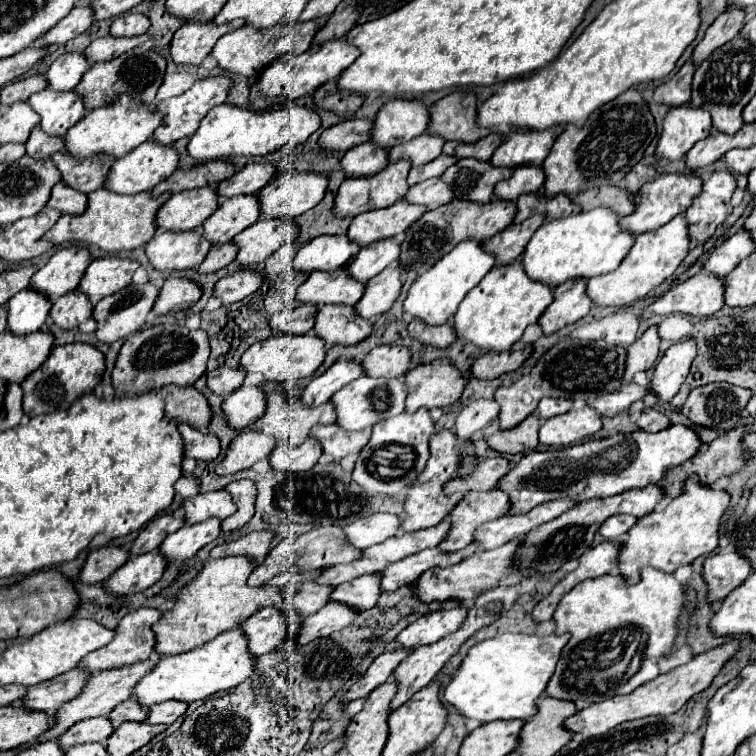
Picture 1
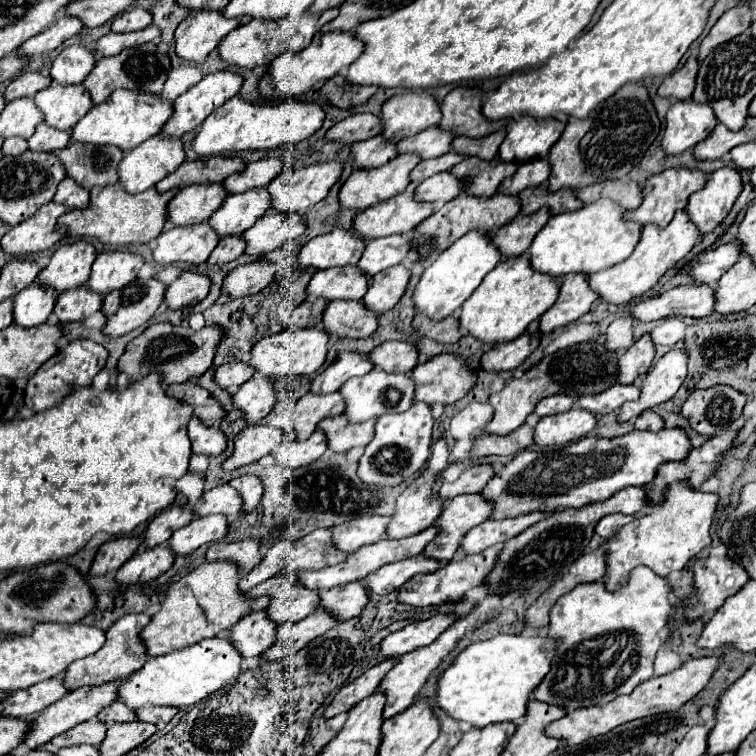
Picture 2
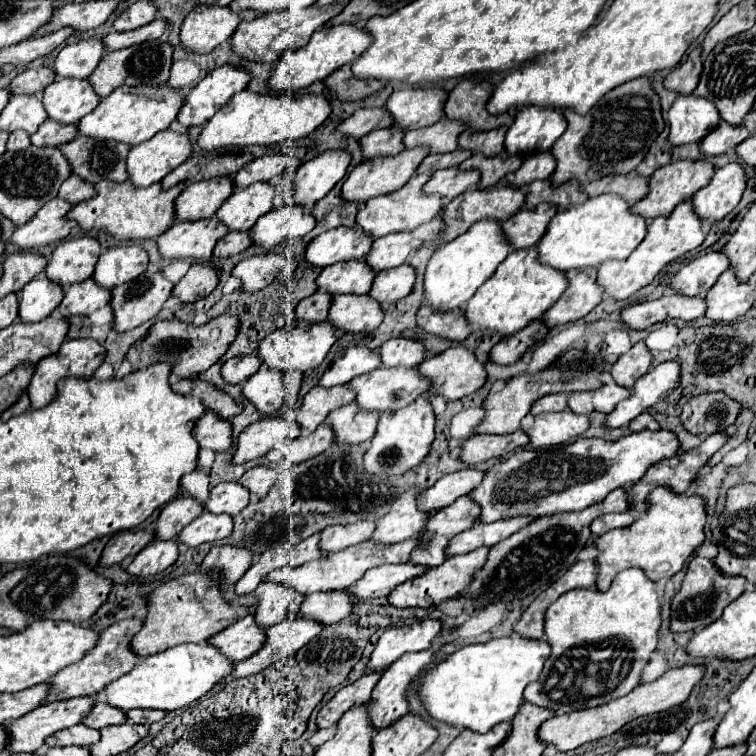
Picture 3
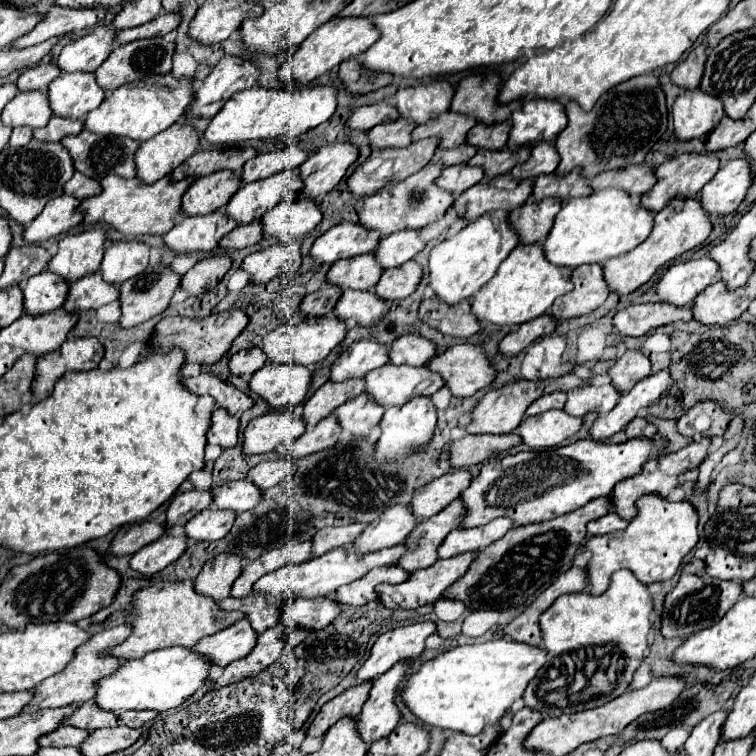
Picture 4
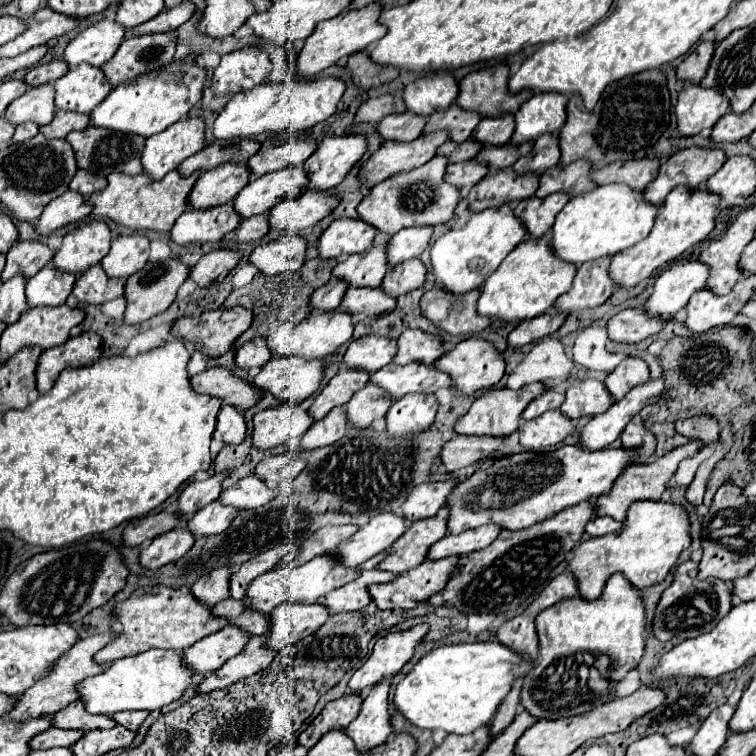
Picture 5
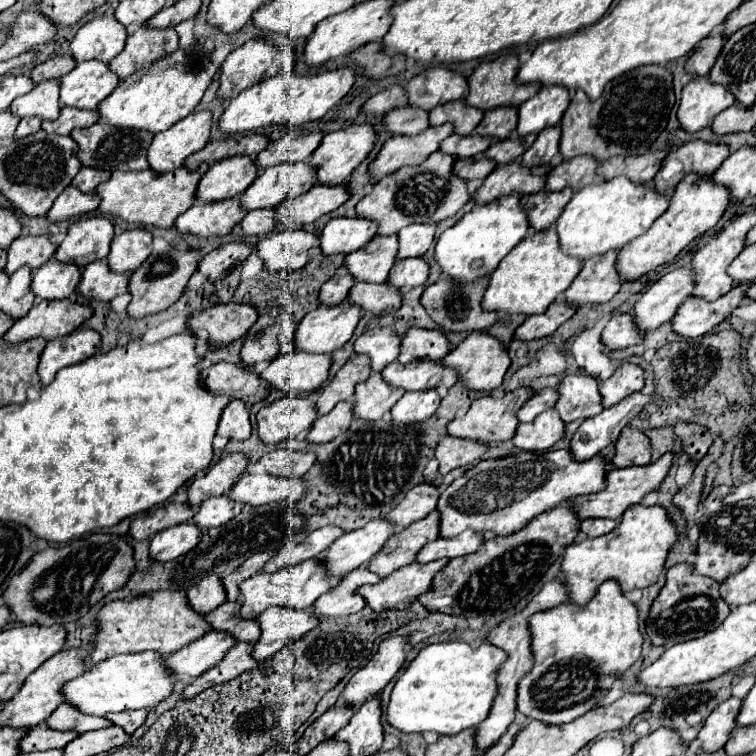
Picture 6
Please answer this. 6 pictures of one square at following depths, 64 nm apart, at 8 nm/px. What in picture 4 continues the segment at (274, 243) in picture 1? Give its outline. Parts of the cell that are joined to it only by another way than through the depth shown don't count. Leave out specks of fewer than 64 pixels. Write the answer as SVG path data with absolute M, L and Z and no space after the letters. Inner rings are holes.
M302 196L292 202L280 202L262 218L264 236L300 240L304 234L314 230L320 220L320 202L314 198Z

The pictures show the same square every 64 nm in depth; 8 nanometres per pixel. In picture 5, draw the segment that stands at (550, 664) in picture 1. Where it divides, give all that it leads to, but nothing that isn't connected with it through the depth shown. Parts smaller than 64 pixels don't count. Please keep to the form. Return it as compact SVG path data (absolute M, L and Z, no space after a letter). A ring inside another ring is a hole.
M496 642L450 644L432 648L400 680L394 692L394 708L412 724L424 730L468 734L488 724L508 694L514 678L532 670L532 662L516 656Z

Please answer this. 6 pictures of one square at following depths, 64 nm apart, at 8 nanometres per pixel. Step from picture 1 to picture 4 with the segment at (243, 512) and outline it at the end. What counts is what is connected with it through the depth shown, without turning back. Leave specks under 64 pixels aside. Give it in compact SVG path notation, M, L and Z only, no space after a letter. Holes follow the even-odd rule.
M288 458L266 460L266 462L260 462L258 466L254 466L248 472L248 480L252 480L254 484L260 484L264 490L268 490L294 472L296 472L294 460L288 460Z

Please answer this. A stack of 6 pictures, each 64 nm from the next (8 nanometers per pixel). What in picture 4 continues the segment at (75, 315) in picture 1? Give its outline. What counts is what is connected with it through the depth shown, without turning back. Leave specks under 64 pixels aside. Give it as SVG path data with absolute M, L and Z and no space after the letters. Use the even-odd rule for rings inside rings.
M94 272L70 284L70 292L68 292L64 308L68 312L78 312L88 308L96 310L112 300L118 300L118 296L120 296L118 284L106 284L100 272Z

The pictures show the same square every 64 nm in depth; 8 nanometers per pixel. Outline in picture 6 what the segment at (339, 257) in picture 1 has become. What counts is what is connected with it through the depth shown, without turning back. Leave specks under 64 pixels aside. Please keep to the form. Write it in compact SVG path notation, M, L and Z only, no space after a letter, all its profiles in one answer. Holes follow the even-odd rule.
M332 218L320 236L324 254L350 254L368 244L378 232L378 224L370 218Z

